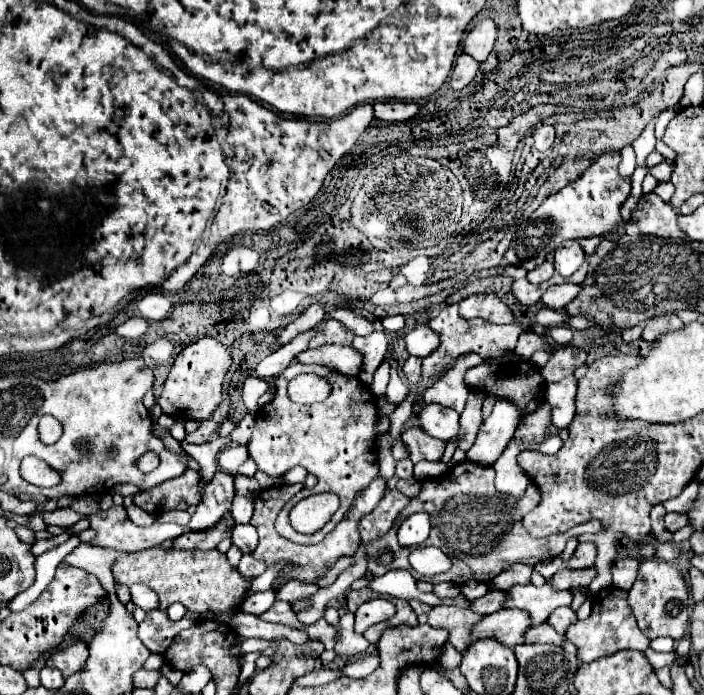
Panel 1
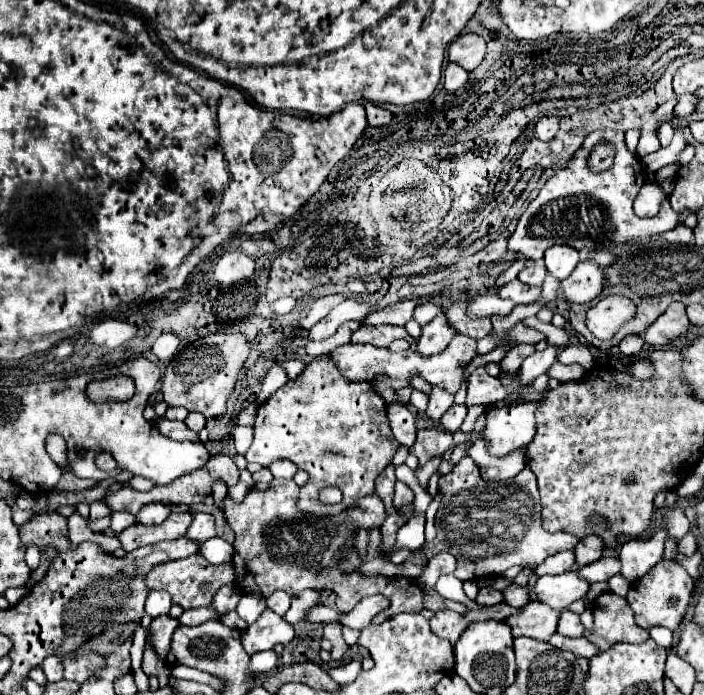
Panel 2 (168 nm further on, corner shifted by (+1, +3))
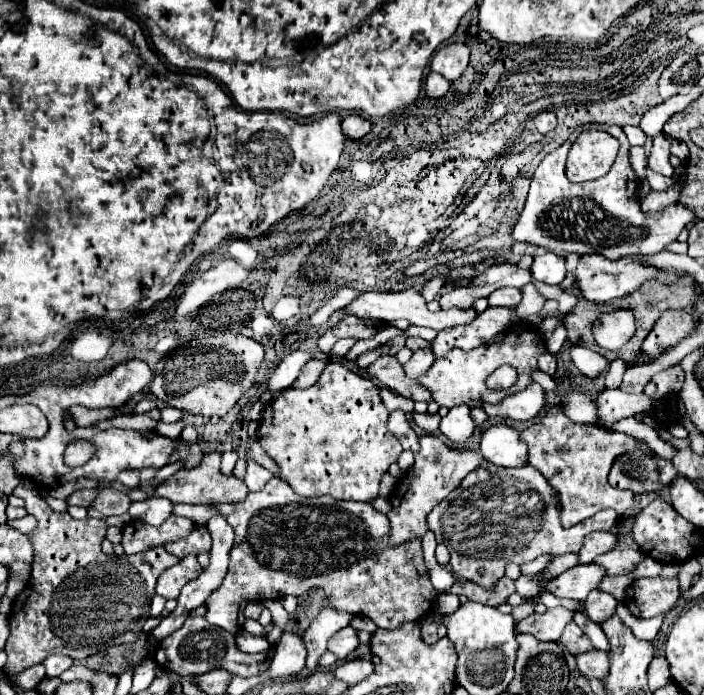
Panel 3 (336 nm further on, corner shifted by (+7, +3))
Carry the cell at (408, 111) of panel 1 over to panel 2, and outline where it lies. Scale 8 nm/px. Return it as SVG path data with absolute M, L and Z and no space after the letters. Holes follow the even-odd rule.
M365 103L365 111L367 111L367 121L369 125L373 127L381 127L381 125L387 125L391 119L393 119L393 113L375 105L375 103Z

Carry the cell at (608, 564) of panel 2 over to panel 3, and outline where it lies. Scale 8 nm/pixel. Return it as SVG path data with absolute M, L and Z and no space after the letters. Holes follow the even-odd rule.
M613 549L601 557L597 557L597 565L607 569L607 575L625 575L633 571L647 557L641 549Z

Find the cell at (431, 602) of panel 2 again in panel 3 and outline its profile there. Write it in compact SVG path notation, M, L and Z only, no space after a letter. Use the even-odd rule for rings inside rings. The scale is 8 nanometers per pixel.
M445 593L445 595L441 595L441 597L437 599L435 611L437 611L437 613L443 613L443 615L449 615L449 613L453 613L457 607L459 607L459 597Z

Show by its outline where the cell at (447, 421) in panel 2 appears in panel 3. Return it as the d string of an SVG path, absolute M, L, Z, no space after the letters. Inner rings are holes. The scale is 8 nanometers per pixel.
M457 405L449 409L449 413L441 419L441 427L439 427L439 431L453 443L465 443L475 429L477 423L471 419L469 405Z

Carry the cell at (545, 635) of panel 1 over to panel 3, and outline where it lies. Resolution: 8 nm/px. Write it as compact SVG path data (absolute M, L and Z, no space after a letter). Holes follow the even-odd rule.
M597 649L593 653L581 653L577 655L577 667L585 677L603 679L609 673L609 655Z

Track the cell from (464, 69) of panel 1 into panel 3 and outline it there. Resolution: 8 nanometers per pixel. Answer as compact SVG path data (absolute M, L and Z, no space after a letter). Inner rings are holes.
M429 73L427 79L425 79L423 89L425 89L425 95L427 95L429 99L439 99L439 97L443 97L443 95L447 93L449 85L451 85L451 83L445 81L439 73Z

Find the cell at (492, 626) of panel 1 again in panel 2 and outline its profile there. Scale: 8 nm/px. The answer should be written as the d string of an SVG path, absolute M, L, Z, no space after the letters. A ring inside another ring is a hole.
M529 601L519 609L519 613L509 615L505 623L513 629L513 637L531 637L539 641L547 641L551 633L555 633L559 619L559 611L553 611L551 607L539 603L539 601Z

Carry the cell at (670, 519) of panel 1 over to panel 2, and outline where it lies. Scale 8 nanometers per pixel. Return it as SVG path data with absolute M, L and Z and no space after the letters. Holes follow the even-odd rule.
M659 529L651 539L631 539L619 549L621 575L629 583L639 581L639 577L643 577L649 569L655 567L657 561L663 559L665 537L667 531Z

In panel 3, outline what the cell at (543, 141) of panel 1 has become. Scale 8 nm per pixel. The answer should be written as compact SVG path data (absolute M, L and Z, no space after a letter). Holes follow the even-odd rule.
M545 111L545 113L539 113L539 115L535 117L535 127L537 127L537 131L543 133L543 135L549 133L549 131L553 131L555 125L557 125L557 117L555 117L553 111Z

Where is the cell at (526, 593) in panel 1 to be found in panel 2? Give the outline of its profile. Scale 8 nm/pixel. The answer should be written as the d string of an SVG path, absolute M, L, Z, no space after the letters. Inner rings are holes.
M569 571L561 575L539 577L529 591L535 593L537 601L549 605L555 611L563 611L573 601L583 599L587 589L589 589L589 583L583 581L575 571Z

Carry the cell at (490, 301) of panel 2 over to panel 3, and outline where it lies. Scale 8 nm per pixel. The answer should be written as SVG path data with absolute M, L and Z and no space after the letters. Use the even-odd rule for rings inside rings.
M413 285L409 289L403 289L403 291L385 291L385 293L363 293L357 301L353 301L351 305L347 305L345 309L339 309L337 313L331 315L331 325L335 325L339 321L339 317L343 315L357 315L357 317L377 317L381 321L387 321L387 323L393 323L397 319L407 319L411 325L421 325L421 327L431 327L431 329L447 329L447 327L455 327L455 325L467 325L471 323L477 313L472 307L468 310L461 310L452 308L449 310L440 310L437 312L431 312L425 307L425 299L421 295L421 289L423 285Z

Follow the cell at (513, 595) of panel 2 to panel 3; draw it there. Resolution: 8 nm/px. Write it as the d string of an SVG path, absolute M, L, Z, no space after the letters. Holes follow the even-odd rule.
M537 573L537 575L521 575L515 581L517 593L523 595L523 597L535 597L541 591L541 587L545 587L543 583L539 583L539 575L543 575L543 573Z

